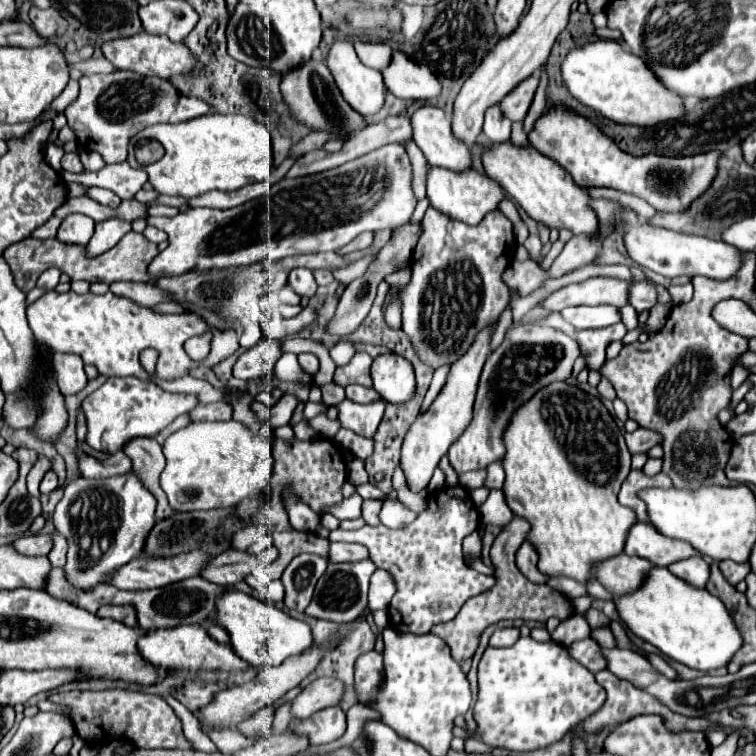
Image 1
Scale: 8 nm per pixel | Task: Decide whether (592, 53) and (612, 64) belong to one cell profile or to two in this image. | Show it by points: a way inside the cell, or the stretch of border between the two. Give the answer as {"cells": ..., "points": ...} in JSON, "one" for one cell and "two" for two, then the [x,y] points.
{"cells":"one","points":[[605,56]]}

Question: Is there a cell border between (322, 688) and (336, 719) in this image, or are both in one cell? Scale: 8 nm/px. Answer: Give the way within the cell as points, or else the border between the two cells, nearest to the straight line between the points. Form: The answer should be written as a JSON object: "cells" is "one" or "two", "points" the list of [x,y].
{"cells":"two","points":[[292,724],[307,720],[308,718],[312,717],[312,714],[316,714],[316,712],[324,710],[324,708],[329,708],[333,705],[338,705]]}

